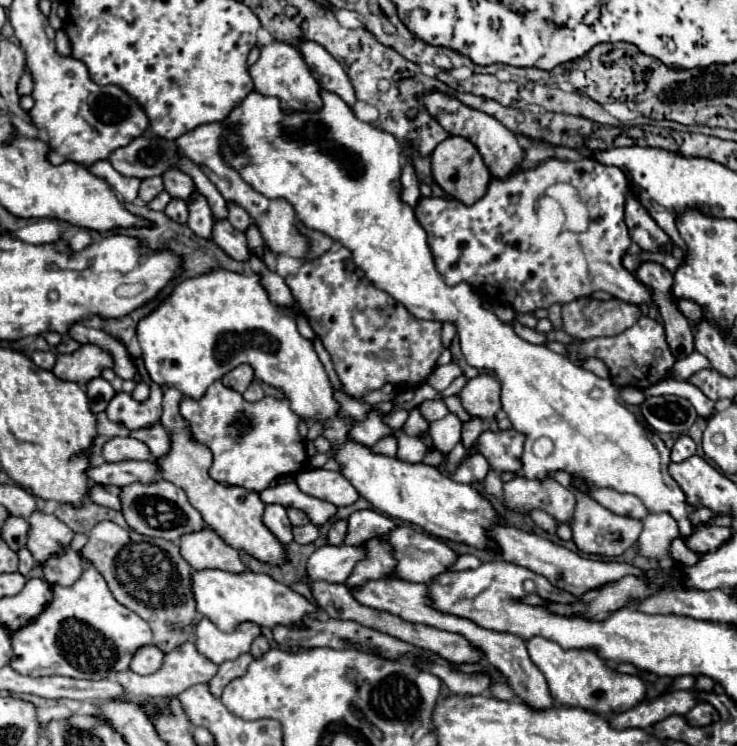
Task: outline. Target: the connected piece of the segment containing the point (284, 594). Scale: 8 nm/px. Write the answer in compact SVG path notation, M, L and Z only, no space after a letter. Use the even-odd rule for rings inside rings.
M202 569L192 571L192 593L196 601L196 611L216 623L218 629L236 629L236 625L244 621L256 621L260 627L276 627L276 625L294 625L304 619L308 613L316 611L316 607L294 593L288 585L274 581L268 575L242 571L228 573L220 569Z

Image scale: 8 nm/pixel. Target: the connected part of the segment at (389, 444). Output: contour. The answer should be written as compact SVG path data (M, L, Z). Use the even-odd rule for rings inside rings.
M384 437L384 439L380 439L380 441L372 447L372 453L386 455L386 457L394 457L394 455L396 455L396 449L398 449L396 439L394 439L394 437Z

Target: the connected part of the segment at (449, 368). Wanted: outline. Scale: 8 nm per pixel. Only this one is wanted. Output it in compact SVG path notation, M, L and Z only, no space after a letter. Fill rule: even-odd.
M448 363L448 365L440 365L440 367L436 367L434 371L432 371L432 375L428 377L428 385L432 385L436 391L442 391L442 389L446 389L456 377L460 377L462 375L462 371L460 371L460 367L456 365L456 363Z

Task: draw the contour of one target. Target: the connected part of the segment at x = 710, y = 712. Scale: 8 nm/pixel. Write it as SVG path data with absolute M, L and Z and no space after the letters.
M698 703L694 709L690 709L684 715L684 719L686 719L688 725L700 725L700 727L704 727L704 725L710 725L710 723L718 721L720 715L718 715L718 711L710 703Z

